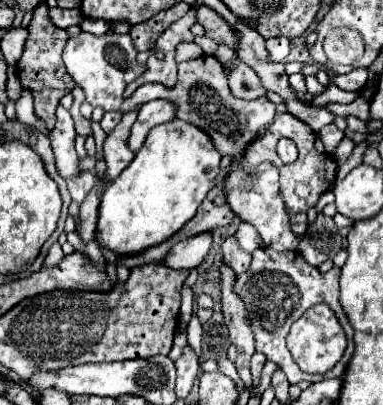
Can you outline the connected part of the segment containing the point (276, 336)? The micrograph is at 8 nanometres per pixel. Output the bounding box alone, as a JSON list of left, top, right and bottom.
[237,248,353,384]

